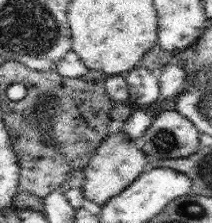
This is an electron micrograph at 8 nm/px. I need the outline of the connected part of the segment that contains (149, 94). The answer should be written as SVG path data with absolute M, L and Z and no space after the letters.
M137 64L129 73L125 74L129 88L129 104L149 104L160 98L158 74L143 65Z

